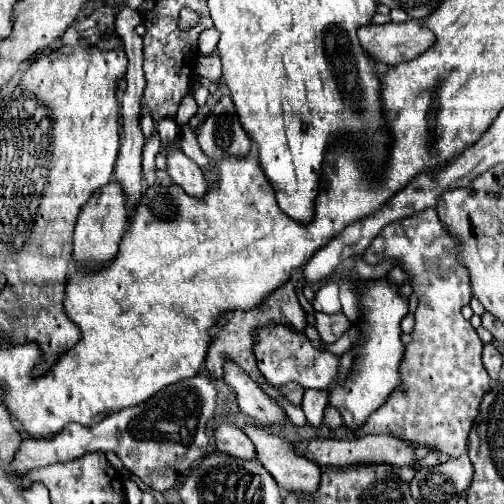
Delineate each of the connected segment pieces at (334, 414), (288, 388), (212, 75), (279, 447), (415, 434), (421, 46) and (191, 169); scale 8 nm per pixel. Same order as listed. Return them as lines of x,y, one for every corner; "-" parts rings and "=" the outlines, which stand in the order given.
328,406
326,412
324,412
324,424
326,424
328,428
340,428
340,426
342,426
342,416
340,416
340,412
338,412
336,408
=
286,384
286,386
280,388
280,392
282,392
292,404
296,404
296,406
302,404
302,394
304,394
304,388
302,388
302,386
298,386
298,384
=
216,54
208,56
208,58
198,58
198,68
196,68
196,74
200,78
206,78
206,80
212,80
212,82
218,82
222,78
222,68
220,68
220,58
=
248,422
244,426
244,432
252,440
262,466
272,474
272,478
278,482
280,488
292,490
292,492
314,492
318,488
320,468
312,460
308,460
306,456
294,452
294,444
290,440
268,432
264,426
258,426
258,422
=
434,208
388,224
364,252
368,264
386,258
396,260
402,270
412,274
412,290
418,296
416,326
400,364
404,384
382,408
372,412
356,436
392,434
456,458
468,450
468,432
478,416
482,396
490,390
490,376
482,364
482,340
460,312
472,298
468,272
458,262
456,240
446,234
=
416,20
402,24
370,24
358,30
362,48
376,60
390,66
418,58
434,44
434,34
=
170,150
166,156
168,174
186,194
206,196
206,180
196,162
192,162
182,150

